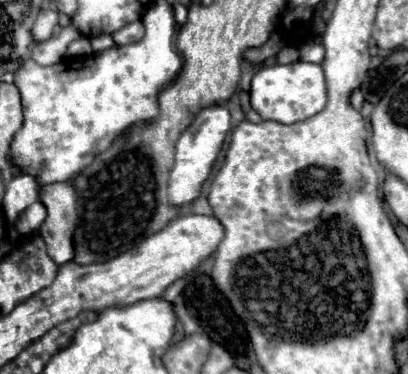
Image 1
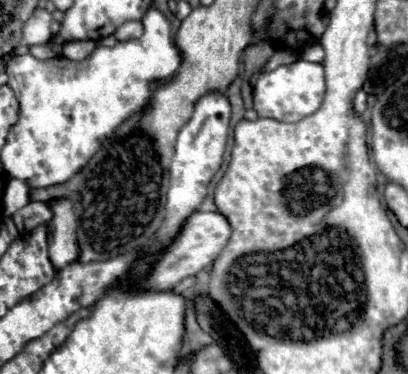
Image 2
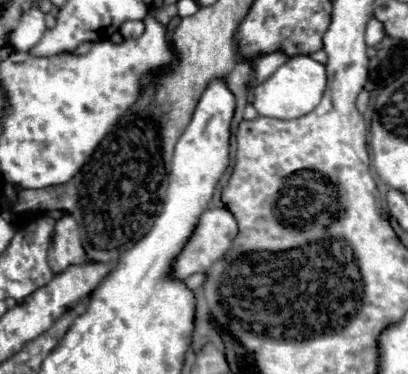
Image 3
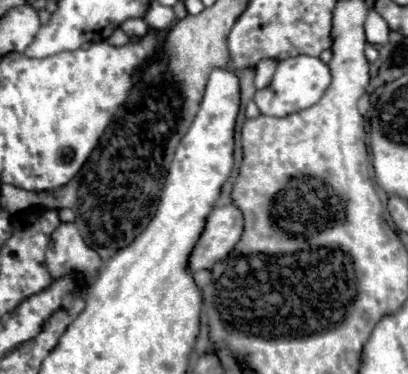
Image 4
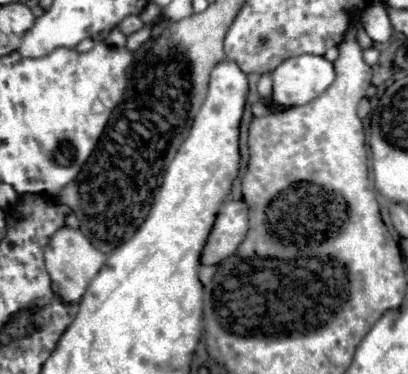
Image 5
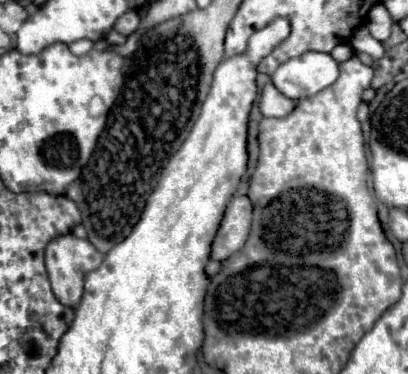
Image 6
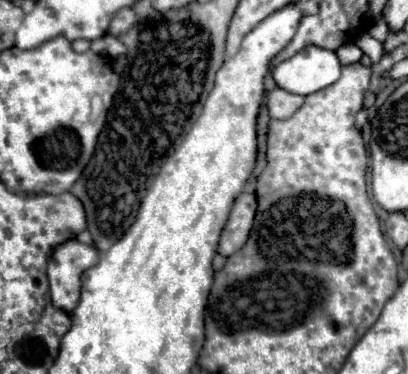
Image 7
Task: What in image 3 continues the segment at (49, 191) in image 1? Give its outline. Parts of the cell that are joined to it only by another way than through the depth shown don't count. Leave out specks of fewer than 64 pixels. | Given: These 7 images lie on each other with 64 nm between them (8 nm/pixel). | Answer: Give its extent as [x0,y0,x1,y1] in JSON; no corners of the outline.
[48,214,84,274]

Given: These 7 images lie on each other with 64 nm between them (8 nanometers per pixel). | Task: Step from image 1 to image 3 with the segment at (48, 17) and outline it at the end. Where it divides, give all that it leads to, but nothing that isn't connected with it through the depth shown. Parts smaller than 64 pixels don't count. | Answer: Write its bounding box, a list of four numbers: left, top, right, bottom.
[10,6,48,52]

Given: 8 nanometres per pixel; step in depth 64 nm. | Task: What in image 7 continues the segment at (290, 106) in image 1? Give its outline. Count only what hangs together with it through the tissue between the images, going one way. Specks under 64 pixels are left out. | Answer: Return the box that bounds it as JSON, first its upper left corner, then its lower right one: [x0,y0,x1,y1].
[272,48,342,96]

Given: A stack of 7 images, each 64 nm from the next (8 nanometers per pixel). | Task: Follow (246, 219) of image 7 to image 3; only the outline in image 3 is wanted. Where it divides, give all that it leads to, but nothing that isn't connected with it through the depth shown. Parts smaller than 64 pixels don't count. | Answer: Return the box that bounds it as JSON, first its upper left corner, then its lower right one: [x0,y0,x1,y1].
[172,208,238,280]

